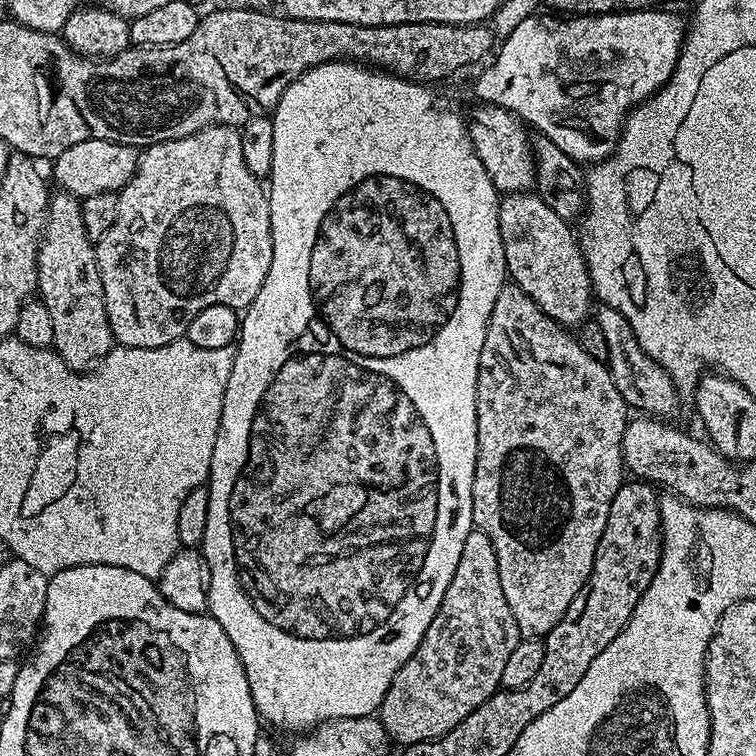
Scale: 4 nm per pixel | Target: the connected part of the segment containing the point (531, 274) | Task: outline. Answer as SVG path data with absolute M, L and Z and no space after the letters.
M532 190L527 192L510 192L500 197L498 206L498 230L502 234L502 250L506 254L506 266L511 283L520 287L527 296L545 312L555 324L579 326L589 319L594 308L592 279L584 261L584 252L580 248L577 233L572 232L573 225L558 218L546 202Z

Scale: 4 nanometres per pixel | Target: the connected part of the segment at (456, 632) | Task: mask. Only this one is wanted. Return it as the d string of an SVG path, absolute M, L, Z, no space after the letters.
M473 530L466 542L462 542L458 570L454 570L454 578L450 586L446 586L446 594L438 606L438 614L434 614L434 622L430 622L422 642L418 642L418 650L414 650L414 654L410 654L410 658L406 658L404 665L396 671L394 682L390 682L390 690L386 690L386 698L382 698L380 703L378 717L390 740L407 746L436 740L454 730L466 714L474 714L486 698L498 691L502 669L521 638L518 622L514 622L514 614L506 602L506 594L502 594L502 582L498 582L498 554L494 554L494 542L490 542L484 532Z

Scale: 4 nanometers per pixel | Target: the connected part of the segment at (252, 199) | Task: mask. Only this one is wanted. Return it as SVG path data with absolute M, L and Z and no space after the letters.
M216 124L213 128L203 128L198 134L190 134L186 138L174 138L161 144L150 144L139 153L136 161L136 172L130 178L130 182L126 182L126 186L121 188L118 193L118 218L114 218L114 226L110 226L110 230L106 230L106 234L102 234L102 238L95 241L96 261L98 262L98 270L102 278L102 290L104 291L104 301L106 302L106 318L110 322L112 339L117 345L125 348L157 348L158 346L166 346L170 342L181 339L187 333L190 322L194 322L194 314L206 310L206 306L218 306L221 304L237 310L244 310L254 302L258 290L262 290L262 282L266 282L266 274L270 274L270 262L272 261L272 219L270 218L268 193L265 185L262 186L260 184L263 184L261 177L250 174L250 169L248 169L246 162L242 158L242 138L239 131L227 124Z

